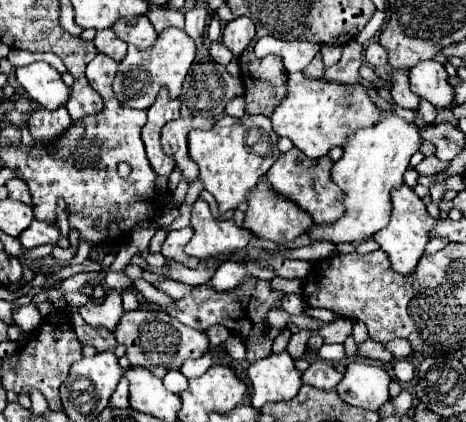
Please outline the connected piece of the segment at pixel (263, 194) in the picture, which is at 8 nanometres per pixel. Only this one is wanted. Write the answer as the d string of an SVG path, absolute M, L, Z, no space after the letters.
M262 177L262 181L252 189L252 193L248 193L248 211L244 217L244 227L252 231L258 239L268 239L274 243L288 243L296 239L298 235L306 233L314 225L314 221L308 213L304 213L304 209L294 205L294 201L272 191L274 189L270 189L270 183L266 181L266 177Z

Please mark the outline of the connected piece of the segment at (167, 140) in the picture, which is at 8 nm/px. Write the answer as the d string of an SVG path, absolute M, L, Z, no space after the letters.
M194 115L194 117L180 117L176 121L170 121L162 129L162 135L160 135L162 149L168 157L176 161L176 167L180 169L182 179L186 179L188 183L194 183L198 177L198 165L194 165L194 161L188 155L188 133L192 129L210 129L212 125L214 125L214 119Z

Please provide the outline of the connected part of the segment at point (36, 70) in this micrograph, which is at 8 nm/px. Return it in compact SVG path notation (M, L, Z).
M32 63L16 69L18 83L26 89L32 101L46 109L58 109L70 99L70 87L62 81L62 75L48 63Z

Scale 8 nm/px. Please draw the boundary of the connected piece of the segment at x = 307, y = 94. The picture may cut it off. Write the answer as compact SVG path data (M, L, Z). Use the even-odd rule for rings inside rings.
M290 73L288 97L270 119L278 137L288 137L306 157L316 159L328 155L332 147L344 147L350 133L376 125L380 119L380 109L370 99L368 89L362 83L344 85L326 79L308 79L302 73Z

